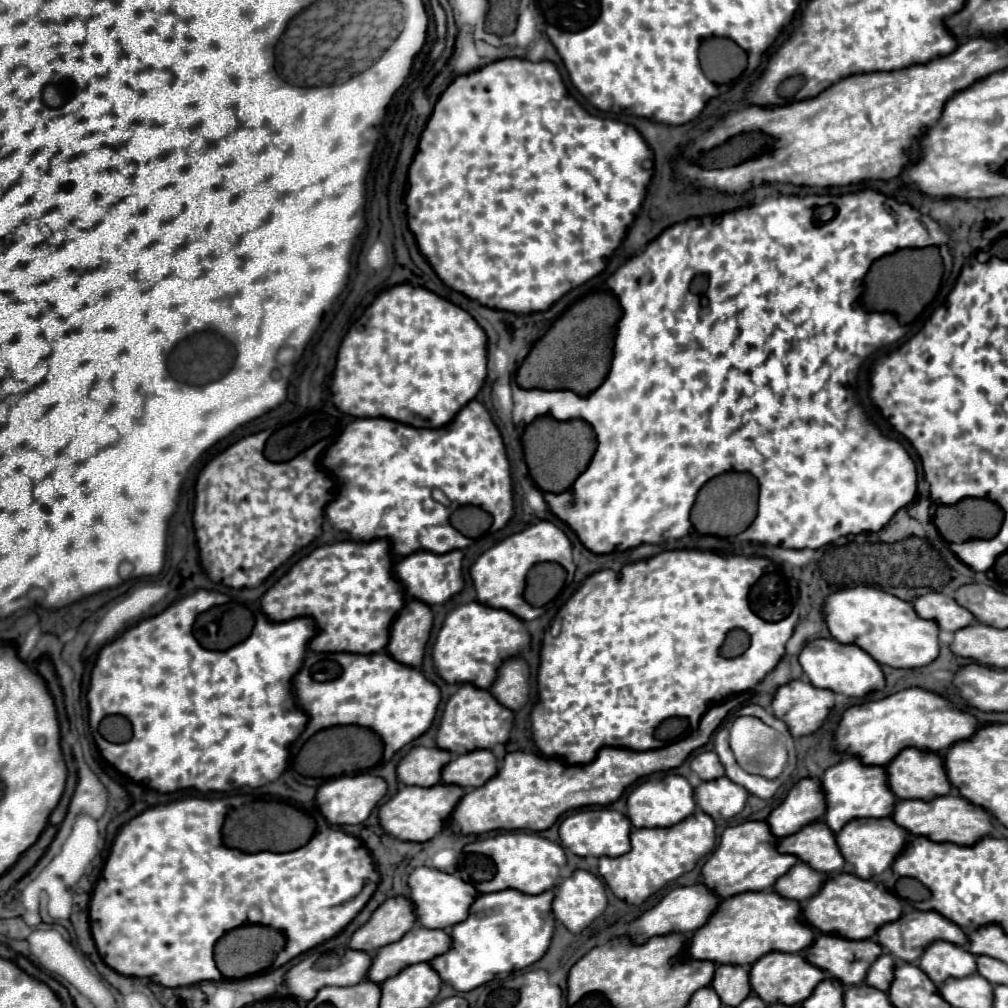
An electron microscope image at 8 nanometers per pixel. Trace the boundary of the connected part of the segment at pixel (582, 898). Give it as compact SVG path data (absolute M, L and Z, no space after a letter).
M574 870L554 892L552 912L570 932L584 930L606 908L604 884L586 870Z

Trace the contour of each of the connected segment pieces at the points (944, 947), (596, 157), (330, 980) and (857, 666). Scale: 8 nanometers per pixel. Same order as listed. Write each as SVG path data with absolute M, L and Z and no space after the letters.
M936 940L924 948L918 966L934 984L942 984L946 978L962 978L976 972L976 958L966 948Z
M522 58L496 60L472 74L458 76L438 98L434 112L420 136L418 152L408 168L408 194L404 198L408 208L408 226L416 238L420 254L430 262L438 278L448 288L462 292L464 296L478 300L482 306L494 310L506 310L514 314L544 312L566 292L588 282L606 268L610 254L624 240L626 228L632 224L644 200L646 184L650 182L652 170L644 170L642 162L650 158L652 152L646 146L644 138L636 132L636 128L618 120L590 116L574 98L568 98L562 78L552 62L530 62Z
M346 950L344 956L330 966L314 962L312 956L292 966L284 976L286 992L294 998L310 1002L324 986L354 986L366 978L370 966L370 954L358 950Z
M818 638L808 642L802 648L798 662L804 674L808 676L808 680L816 688L826 688L826 690L832 690L844 696L854 696L854 698L860 698L860 696L866 696L868 692L884 688L884 674L880 670L880 664L854 644L842 644L842 642L836 642L834 638Z

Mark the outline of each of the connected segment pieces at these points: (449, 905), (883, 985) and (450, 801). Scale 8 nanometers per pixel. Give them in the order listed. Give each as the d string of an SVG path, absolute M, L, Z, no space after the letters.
M414 868L412 874L408 876L408 900L412 902L414 908L414 916L416 922L424 928L432 928L432 930L446 930L462 920L466 920L468 916L468 908L474 902L474 898L478 896L478 892L474 890L474 886L466 884L462 878L434 870L434 868Z
M884 954L880 956L870 968L868 968L868 974L866 974L866 984L868 986L874 986L876 990L882 990L886 992L890 988L890 982L894 978L894 958L890 954Z
M436 784L430 788L420 788L420 786L404 786L400 788L386 804L380 806L378 810L378 820L382 830L398 840L408 840L408 842L426 842L434 838L450 818L452 810L456 808L458 800L462 798L462 788L454 784Z

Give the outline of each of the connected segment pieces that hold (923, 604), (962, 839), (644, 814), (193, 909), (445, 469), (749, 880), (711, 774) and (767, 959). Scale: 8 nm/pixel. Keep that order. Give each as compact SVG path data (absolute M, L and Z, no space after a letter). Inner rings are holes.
M938 592L916 598L912 602L912 606L920 618L934 620L938 624L938 628L946 630L946 632L956 632L974 622L974 616L966 608L956 604L954 598L938 594Z
M958 794L938 796L932 802L898 800L890 818L914 836L926 836L932 842L954 842L954 844L960 844L960 846L970 846L970 844L974 844L976 840L980 840L982 836L986 836L992 830L988 812L974 806L974 804L970 804L968 800L964 800Z
M666 774L660 778L650 778L642 784L638 784L626 800L626 808L628 808L628 818L632 822L634 828L666 828L666 826L674 826L678 822L682 822L682 818L688 818L694 808L694 788L688 784L686 778L678 776L678 774Z
M186 797L184 800L178 800L178 802L148 808L146 812L132 818L130 822L126 822L120 828L120 832L112 844L110 856L104 864L102 878L98 880L94 894L92 894L92 900L90 900L90 932L92 932L92 938L96 942L96 948L102 956L102 960L112 970L116 970L118 974L124 974L124 976L148 978L156 984L166 986L166 988L190 986L190 984L204 982L204 980L222 980L222 974L218 972L214 958L212 958L214 944L226 930L238 928L238 926L242 926L242 922L250 922L250 924L258 922L262 926L274 926L274 930L282 930L282 934L286 934L286 950L282 950L282 954L278 954L271 967L276 969L290 962L292 958L296 958L298 954L306 953L306 950L310 950L310 948L330 940L332 936L336 936L364 908L364 904L374 894L380 878L378 878L378 872L374 868L370 852L364 848L364 844L358 838L354 838L342 830L332 830L330 826L322 826L322 830L318 830L318 834L314 834L314 838L306 846L302 846L302 850L292 850L290 854L244 854L240 850L226 848L222 842L220 828L222 828L227 814L226 804L218 802L218 798L204 800L204 798L199 797Z
M478 400L468 402L456 414L454 422L436 430L412 428L388 418L358 418L342 430L334 444L326 448L322 454L322 466L338 482L338 494L326 506L326 518L334 530L346 532L352 540L358 542L386 538L390 542L390 552L396 558L404 558L418 550L446 554L450 550L466 548L470 540L456 532L448 520L450 514L462 504L486 508L486 512L494 518L492 532L500 530L514 514L510 464L502 436ZM436 490L444 494L444 500L434 498Z
M744 822L738 826L730 826L722 832L718 848L710 854L706 864L702 866L704 884L720 898L730 898L742 892L760 892L764 888L772 888L774 882L784 876L798 858L792 854L780 854L776 850L778 838L770 834L766 822Z
M700 752L692 758L692 770L702 778L702 780L714 780L724 774L724 768L718 760L716 752Z
M770 952L756 960L750 968L750 986L752 992L762 998L766 1004L800 1004L806 1000L818 982L824 980L824 972L810 962L802 954L786 954L786 952Z

